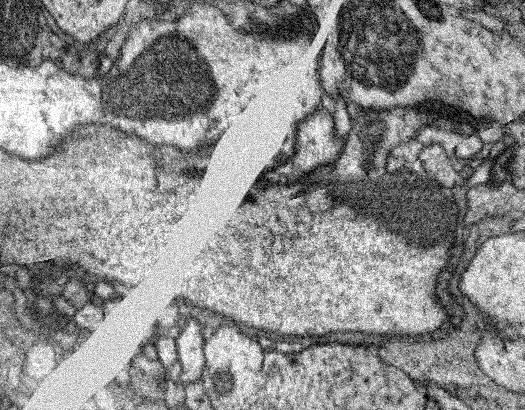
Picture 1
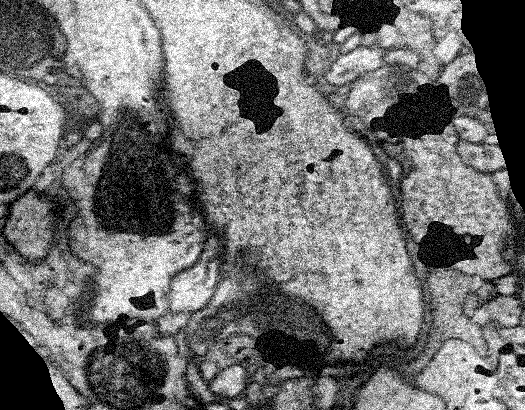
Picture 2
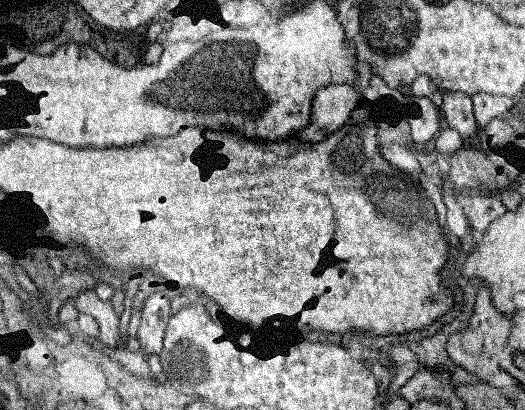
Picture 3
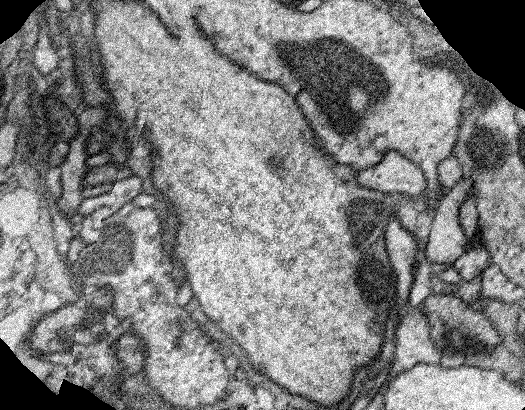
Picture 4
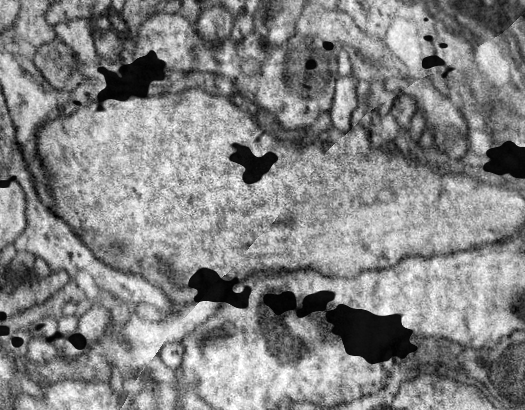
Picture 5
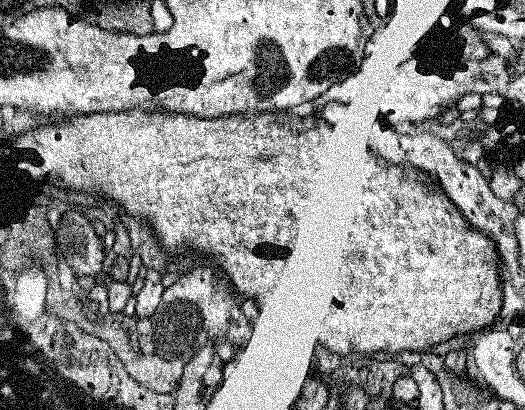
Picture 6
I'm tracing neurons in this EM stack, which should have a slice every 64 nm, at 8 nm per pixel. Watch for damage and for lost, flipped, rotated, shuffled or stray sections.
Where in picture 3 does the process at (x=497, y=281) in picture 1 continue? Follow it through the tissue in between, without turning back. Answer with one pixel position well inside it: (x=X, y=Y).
(x=519, y=246)

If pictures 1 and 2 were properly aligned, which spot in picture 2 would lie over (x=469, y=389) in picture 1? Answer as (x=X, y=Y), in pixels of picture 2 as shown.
(x=482, y=325)

